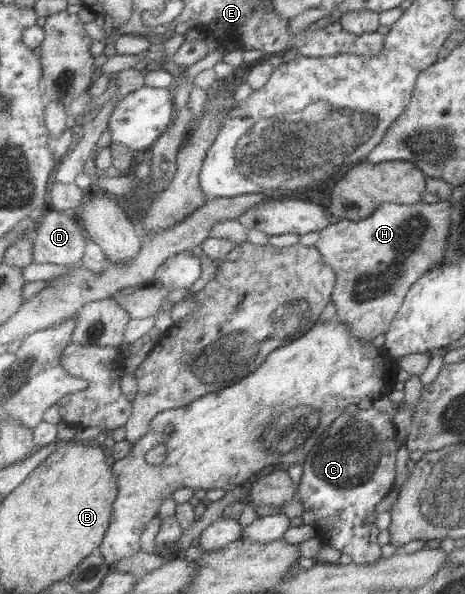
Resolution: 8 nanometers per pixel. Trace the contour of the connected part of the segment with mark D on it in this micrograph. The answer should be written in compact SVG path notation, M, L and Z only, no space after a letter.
M46 209L34 235L34 260L40 264L75 264L83 260L89 235L71 211Z

